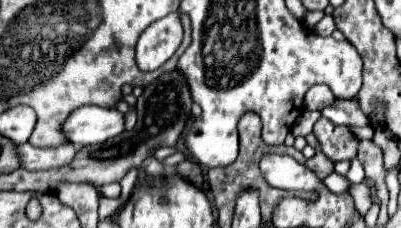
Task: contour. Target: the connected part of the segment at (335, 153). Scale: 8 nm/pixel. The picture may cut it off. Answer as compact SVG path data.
M319 118L313 126L313 134L317 136L323 154L331 162L353 160L357 156L359 138L347 126L337 126L327 118Z

